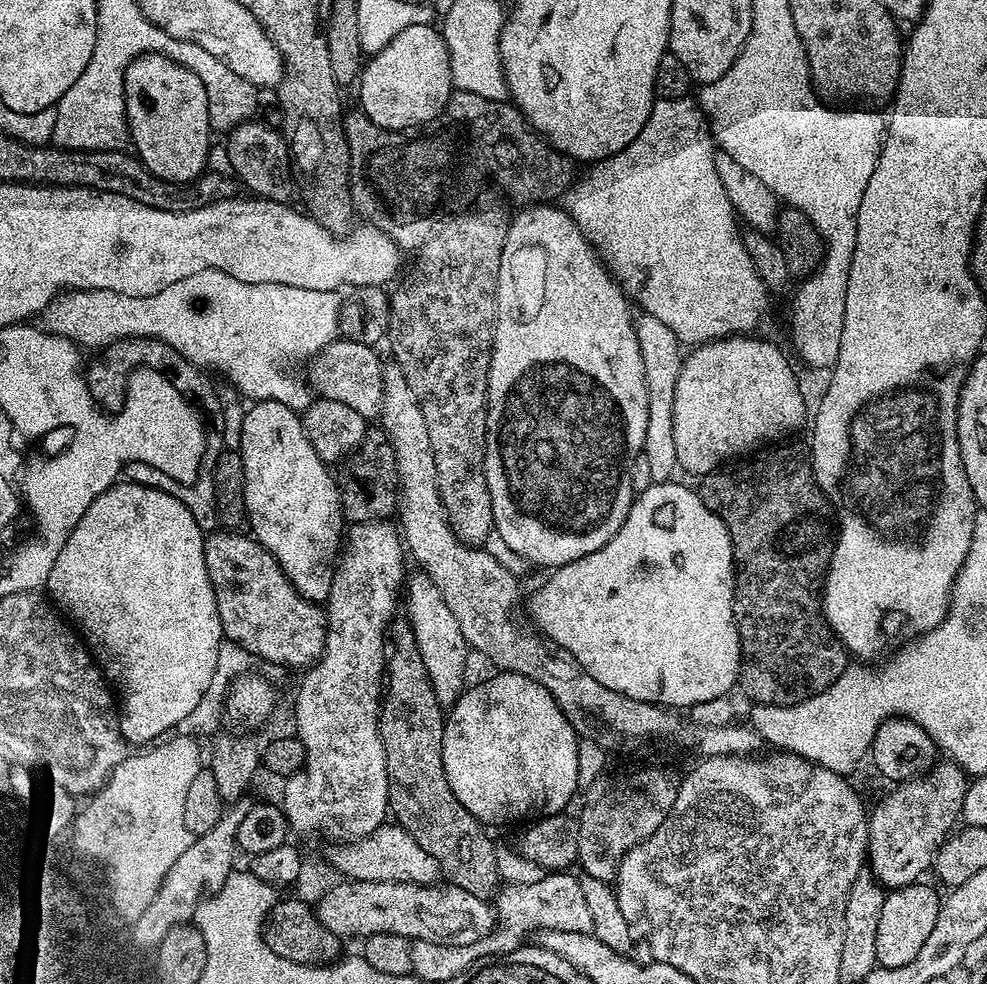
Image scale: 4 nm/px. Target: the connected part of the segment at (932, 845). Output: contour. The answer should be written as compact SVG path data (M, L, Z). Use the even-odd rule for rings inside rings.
M937 762L915 780L897 783L893 787L896 789L882 797L876 809L871 809L866 860L872 875L885 889L917 883L923 877L920 875L933 867L940 845L961 819L962 802L970 780L959 764L947 763Z

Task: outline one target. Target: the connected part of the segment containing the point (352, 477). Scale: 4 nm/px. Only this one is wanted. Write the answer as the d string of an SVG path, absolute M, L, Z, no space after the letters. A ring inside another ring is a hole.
M372 427L365 431L356 451L352 452L334 472L336 487L340 489L340 503L345 521L352 524L366 524L370 520L392 518L398 512L400 475L396 469L394 446L388 441L383 428Z

